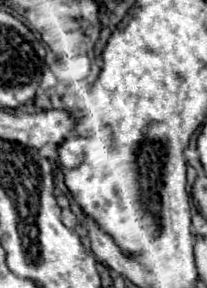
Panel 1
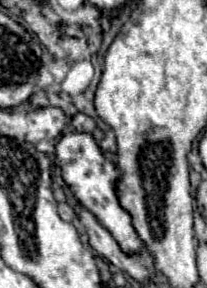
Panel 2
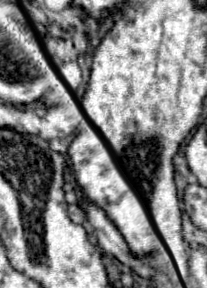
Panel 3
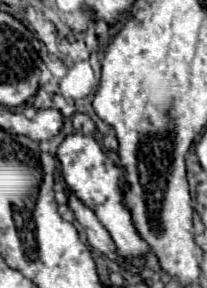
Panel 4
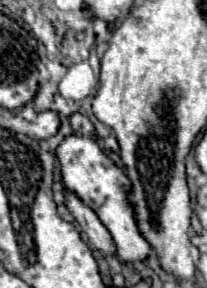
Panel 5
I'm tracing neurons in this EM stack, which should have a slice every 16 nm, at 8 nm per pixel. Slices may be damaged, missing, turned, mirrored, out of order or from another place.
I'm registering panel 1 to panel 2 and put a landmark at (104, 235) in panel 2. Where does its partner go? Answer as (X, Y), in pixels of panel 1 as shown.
(105, 239)

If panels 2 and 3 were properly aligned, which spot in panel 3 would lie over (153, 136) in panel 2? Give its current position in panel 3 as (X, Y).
(138, 139)

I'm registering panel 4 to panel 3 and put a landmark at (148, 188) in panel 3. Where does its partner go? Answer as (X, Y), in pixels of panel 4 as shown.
(163, 184)

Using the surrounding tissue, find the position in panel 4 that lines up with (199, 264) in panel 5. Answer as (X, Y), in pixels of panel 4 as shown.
(203, 266)

